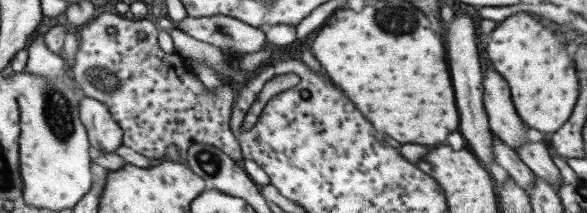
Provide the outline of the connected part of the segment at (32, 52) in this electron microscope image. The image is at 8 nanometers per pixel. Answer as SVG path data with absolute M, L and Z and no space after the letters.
M37 35L37 39L31 41L27 50L28 59L24 72L40 74L40 76L46 76L46 78L54 78L67 67L63 58L55 54L45 44L44 36Z

